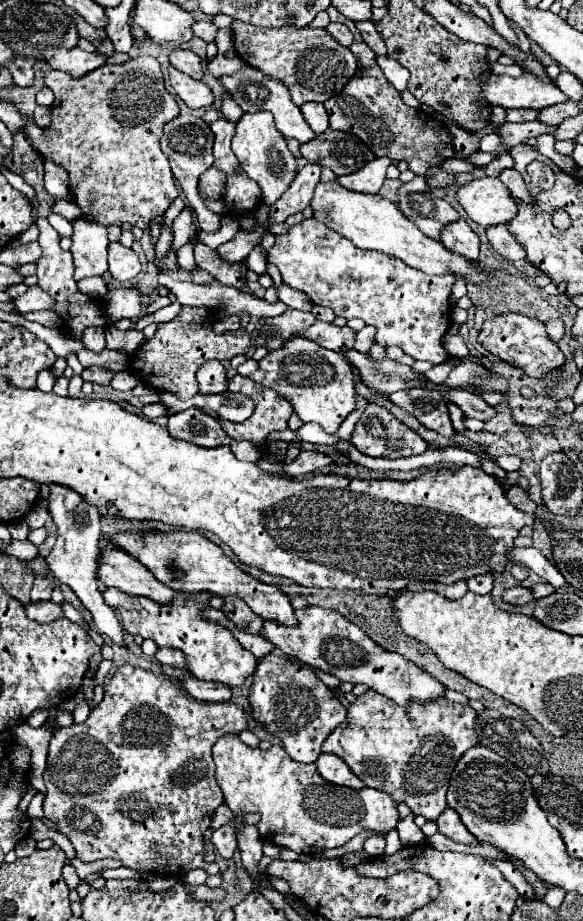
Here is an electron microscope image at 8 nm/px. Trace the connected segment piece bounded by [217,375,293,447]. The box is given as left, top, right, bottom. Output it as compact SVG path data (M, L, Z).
M235 375L235 377L227 379L227 391L231 391L231 393L243 393L243 395L247 395L255 403L253 415L249 419L245 419L243 423L233 423L233 421L221 419L221 417L217 419L219 425L225 429L225 433L231 439L235 439L235 441L251 441L255 445L267 447L269 445L269 441L267 441L269 433L273 433L273 431L285 431L287 429L287 421L289 421L289 417L293 413L293 407L291 407L291 403L287 399L283 399L281 395L277 395L273 389L263 387L263 385L259 385L259 383L255 383L255 381L247 379L247 377Z

